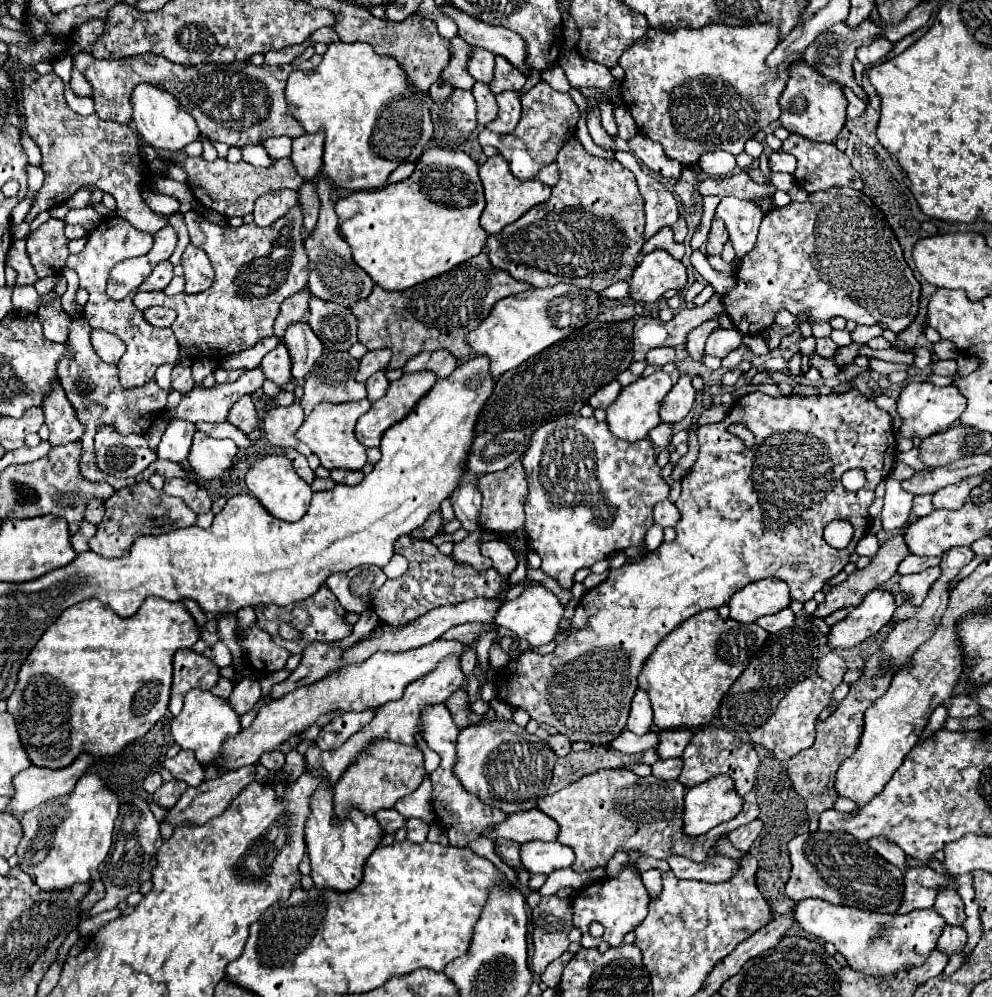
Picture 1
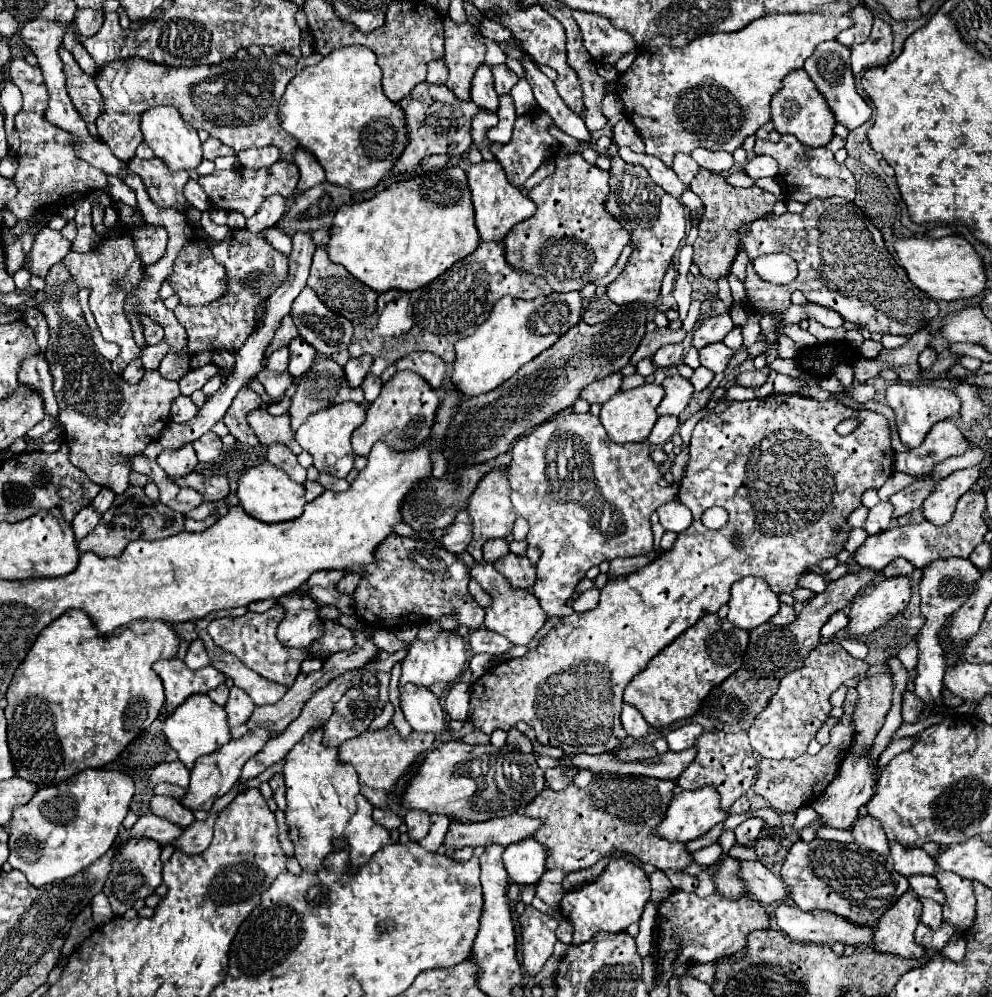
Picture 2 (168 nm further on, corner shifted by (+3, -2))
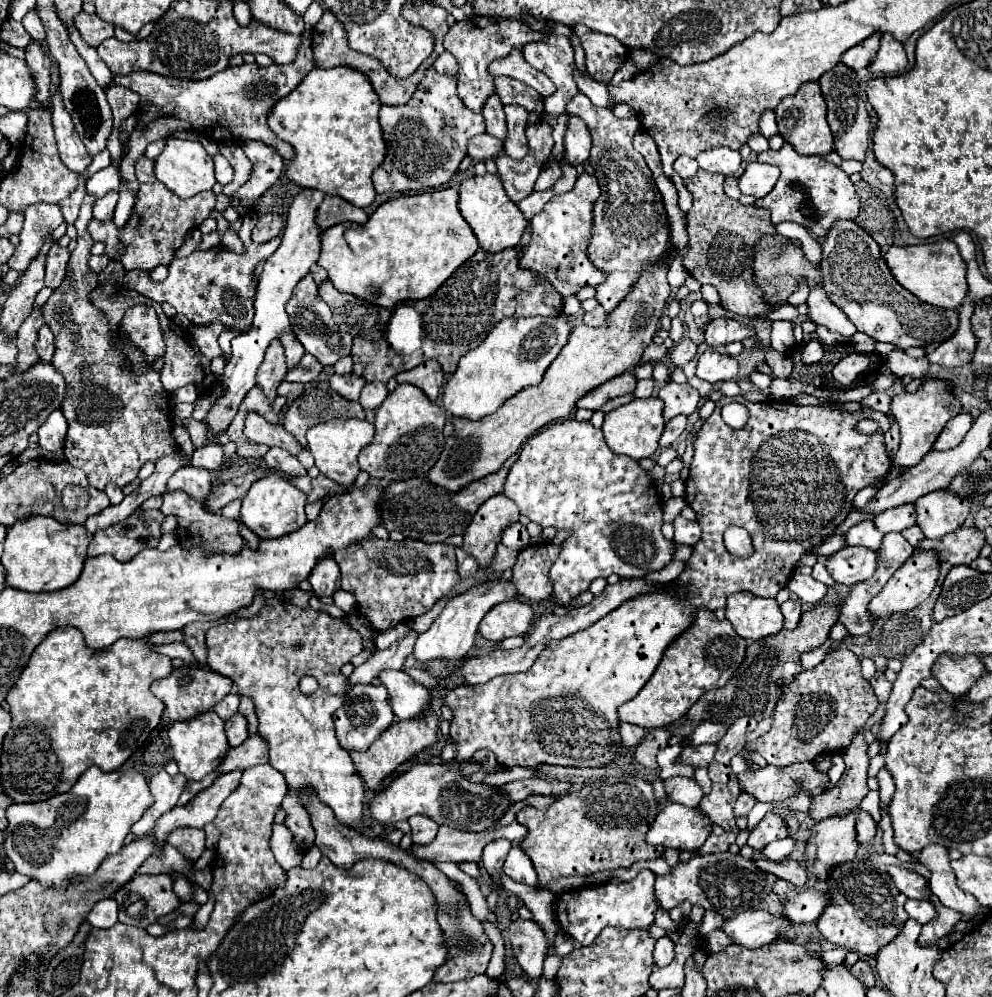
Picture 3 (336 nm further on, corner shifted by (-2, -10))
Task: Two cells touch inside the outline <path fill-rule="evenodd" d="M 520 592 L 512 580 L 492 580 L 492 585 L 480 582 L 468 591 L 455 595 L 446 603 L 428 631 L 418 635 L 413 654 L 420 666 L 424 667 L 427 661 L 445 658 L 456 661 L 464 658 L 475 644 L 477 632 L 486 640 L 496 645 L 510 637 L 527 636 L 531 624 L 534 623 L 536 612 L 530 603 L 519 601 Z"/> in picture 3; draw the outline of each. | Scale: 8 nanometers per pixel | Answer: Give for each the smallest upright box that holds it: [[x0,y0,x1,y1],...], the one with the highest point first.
[[413,580,520,667],[478,598,535,645]]

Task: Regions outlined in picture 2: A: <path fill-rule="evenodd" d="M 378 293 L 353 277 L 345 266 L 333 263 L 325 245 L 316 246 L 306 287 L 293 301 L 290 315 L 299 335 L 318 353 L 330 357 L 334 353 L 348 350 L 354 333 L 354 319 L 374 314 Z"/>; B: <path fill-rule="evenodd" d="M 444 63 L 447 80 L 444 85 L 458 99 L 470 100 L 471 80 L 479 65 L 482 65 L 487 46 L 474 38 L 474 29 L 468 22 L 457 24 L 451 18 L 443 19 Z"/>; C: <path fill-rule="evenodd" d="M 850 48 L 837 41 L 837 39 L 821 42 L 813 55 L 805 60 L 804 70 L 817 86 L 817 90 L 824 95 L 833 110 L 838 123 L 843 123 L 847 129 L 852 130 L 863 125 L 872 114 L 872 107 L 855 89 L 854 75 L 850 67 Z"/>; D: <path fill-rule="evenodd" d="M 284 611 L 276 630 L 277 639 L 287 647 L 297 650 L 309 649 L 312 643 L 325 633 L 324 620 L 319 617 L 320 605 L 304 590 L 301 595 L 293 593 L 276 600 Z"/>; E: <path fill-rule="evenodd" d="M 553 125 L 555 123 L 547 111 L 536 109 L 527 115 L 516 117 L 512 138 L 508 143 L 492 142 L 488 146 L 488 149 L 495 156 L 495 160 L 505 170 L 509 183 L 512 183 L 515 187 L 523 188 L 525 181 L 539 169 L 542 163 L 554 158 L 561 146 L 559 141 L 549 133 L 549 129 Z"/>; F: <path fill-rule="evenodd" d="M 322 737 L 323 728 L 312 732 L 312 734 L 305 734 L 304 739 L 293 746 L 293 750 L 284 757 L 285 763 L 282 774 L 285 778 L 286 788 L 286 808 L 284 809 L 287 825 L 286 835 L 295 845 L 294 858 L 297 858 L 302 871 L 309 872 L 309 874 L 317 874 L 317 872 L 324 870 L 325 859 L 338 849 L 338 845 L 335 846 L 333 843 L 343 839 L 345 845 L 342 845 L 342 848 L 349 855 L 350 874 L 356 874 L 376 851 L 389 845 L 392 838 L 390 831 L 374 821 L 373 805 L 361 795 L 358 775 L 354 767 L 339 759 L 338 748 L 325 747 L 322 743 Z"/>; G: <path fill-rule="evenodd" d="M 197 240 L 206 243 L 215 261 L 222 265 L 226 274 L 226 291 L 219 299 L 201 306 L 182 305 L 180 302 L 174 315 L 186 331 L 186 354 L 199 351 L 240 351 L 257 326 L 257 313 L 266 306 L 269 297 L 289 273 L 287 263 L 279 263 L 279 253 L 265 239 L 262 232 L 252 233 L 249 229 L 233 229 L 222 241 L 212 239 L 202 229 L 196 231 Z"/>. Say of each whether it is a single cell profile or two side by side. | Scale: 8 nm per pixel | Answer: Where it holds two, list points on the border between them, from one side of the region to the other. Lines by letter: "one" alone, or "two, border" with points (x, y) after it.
A: two, border (306, 286), (328, 308), (341, 314), (351, 322)
B: one
C: one
D: one
E: one
F: one
G: one

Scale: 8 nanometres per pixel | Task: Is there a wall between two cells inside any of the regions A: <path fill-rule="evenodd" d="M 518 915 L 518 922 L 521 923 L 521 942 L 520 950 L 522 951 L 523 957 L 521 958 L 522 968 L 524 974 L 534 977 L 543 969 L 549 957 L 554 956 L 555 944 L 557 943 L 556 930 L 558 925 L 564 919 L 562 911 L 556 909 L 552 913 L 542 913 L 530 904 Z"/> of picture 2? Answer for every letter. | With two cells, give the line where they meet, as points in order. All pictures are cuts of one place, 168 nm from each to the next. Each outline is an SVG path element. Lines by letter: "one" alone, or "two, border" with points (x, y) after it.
A: one

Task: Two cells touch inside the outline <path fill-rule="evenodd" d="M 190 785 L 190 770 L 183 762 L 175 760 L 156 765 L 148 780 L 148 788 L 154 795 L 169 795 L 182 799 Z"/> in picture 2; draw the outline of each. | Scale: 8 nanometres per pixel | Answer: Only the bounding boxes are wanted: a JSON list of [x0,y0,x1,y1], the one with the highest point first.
[[148,760,190,789],[151,783,187,800]]

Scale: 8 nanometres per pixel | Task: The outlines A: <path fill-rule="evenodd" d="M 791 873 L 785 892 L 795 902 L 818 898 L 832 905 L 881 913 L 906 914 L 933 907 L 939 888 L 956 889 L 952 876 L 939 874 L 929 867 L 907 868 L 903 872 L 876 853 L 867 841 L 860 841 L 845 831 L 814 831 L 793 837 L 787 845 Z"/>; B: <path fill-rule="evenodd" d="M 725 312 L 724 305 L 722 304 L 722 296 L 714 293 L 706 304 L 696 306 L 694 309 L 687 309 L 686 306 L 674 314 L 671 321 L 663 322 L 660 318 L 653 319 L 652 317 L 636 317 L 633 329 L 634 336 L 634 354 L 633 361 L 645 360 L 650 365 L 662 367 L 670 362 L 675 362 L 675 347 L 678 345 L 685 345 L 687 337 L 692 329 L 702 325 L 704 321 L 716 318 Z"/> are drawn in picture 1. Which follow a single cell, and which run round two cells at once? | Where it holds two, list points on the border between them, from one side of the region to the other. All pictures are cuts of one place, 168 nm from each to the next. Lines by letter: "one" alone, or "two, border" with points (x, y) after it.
A: two, border (904, 872), (904, 889), (897, 911)
B: two, border (673, 348), (665, 345), (655, 346), (645, 355), (645, 359)

